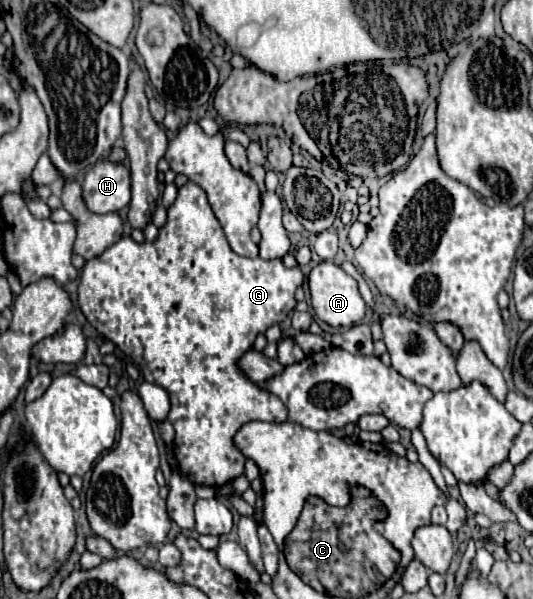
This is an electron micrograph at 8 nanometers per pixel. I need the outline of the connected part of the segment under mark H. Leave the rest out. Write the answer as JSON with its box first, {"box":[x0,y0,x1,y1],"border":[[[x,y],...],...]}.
{"box":[82,160,131,214],"border":[[[98,160],[84,176],[82,190],[88,210],[96,214],[118,212],[131,199],[130,170],[122,162]]]}

